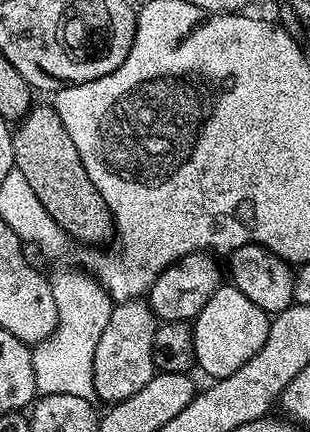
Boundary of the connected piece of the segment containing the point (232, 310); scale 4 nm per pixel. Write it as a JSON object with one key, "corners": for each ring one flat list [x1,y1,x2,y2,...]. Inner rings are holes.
{"corners":[[230,283,220,284,217,291,201,307,195,316,191,334,195,348,195,364,208,373,208,378,218,379,233,375,237,367,249,363,257,351,261,351,261,343,265,343,265,335,269,335,271,317,257,303,253,303,246,295,241,295]]}

